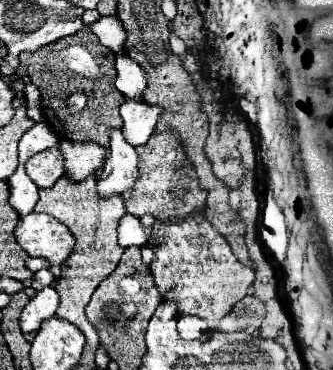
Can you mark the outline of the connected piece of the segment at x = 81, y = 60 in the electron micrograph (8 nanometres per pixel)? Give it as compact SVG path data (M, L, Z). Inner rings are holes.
M86 27L78 31L76 35L64 37L56 43L50 43L34 53L22 53L20 65L16 69L18 77L30 79L40 93L44 101L44 119L46 123L56 131L58 137L64 137L68 141L94 141L102 147L110 147L110 129L122 127L122 117L118 113L122 101L126 97L116 89L116 69L114 69L114 53L104 47L98 37ZM74 93L82 93L86 97L86 105L80 111L74 111L70 107L70 97Z

